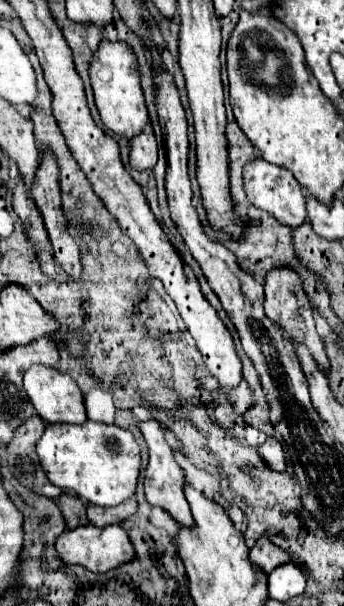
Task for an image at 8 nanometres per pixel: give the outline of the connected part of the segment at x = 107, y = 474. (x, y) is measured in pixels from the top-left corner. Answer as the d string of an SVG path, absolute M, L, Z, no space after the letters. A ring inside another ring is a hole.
M84 422L82 426L48 424L42 438L36 444L40 464L48 480L62 488L76 492L78 498L98 506L118 506L126 498L134 496L140 474L140 448L132 432L112 424Z

